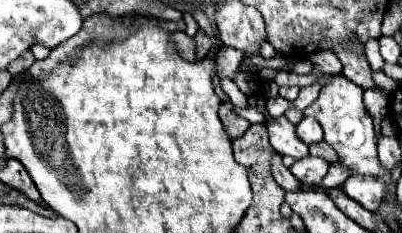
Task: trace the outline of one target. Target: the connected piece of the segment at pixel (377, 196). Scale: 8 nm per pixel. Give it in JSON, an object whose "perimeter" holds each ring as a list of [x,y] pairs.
{"perimeter":[[[349,176],[343,184],[343,192],[369,212],[375,212],[385,198],[385,184],[383,180],[371,180],[369,176]]]}

